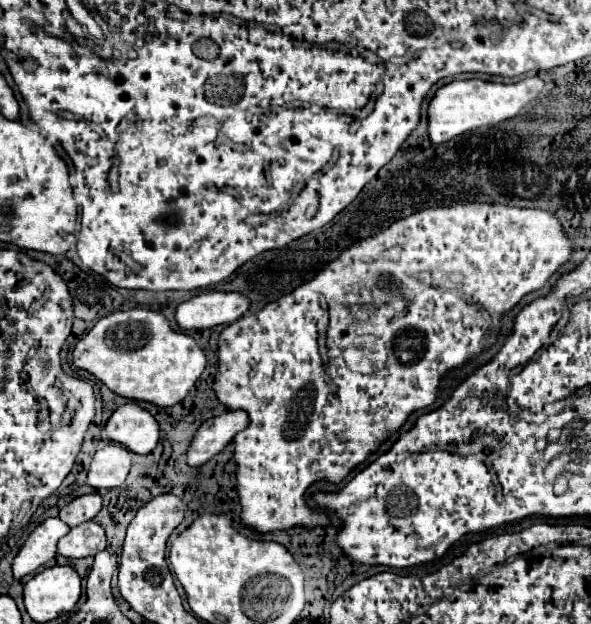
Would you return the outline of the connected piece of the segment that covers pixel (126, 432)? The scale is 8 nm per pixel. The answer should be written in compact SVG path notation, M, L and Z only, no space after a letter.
M136 403L120 405L104 427L110 441L138 455L148 455L158 443L158 421Z

